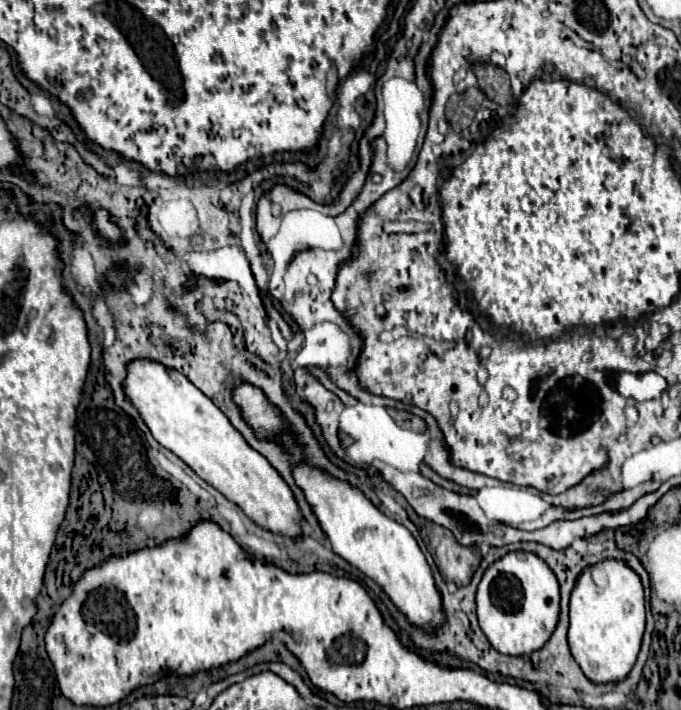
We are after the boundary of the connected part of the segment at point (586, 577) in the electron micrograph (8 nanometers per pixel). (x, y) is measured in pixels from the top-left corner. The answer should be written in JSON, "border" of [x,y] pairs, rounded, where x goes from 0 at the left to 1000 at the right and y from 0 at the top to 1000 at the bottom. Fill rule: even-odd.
{"border":[[[909,787],[865,796],[844,818],[836,844],[836,914],[856,948],[874,962],[915,956],[938,920],[947,889],[947,832],[941,813]]]}

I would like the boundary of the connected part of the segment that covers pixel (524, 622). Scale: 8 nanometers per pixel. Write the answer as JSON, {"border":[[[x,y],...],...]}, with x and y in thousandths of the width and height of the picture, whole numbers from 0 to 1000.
{"border":[[[747,776],[715,799],[700,827],[703,883],[718,906],[742,923],[771,923],[794,914],[821,872],[821,821],[786,779]]]}

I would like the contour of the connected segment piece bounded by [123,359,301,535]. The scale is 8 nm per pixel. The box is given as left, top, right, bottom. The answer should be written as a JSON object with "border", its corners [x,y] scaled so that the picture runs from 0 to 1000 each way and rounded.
{"border":[[[195,506],[184,514],[184,523],[184,559],[204,579],[231,624],[266,644],[295,675],[348,708],[377,739],[416,754],[442,754],[442,720],[427,689],[395,649],[363,627],[307,559],[278,539],[269,525],[225,506]]]}

